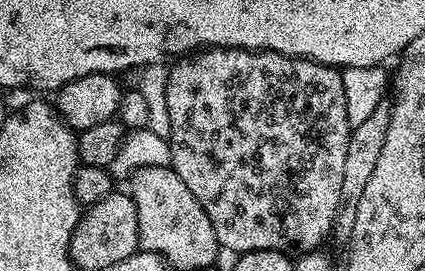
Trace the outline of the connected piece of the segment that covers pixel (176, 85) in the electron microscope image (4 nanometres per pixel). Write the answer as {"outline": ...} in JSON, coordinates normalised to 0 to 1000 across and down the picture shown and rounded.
{"outline":[[[492,173],[454,203],[428,203],[395,255],[395,454],[400,458],[398,616],[433,668],[489,801],[508,882],[525,923],[544,919],[551,941],[647,919],[675,941],[727,934],[779,871],[786,812],[795,801],[800,686],[809,679],[809,572],[819,572],[819,513],[826,465],[819,410],[809,410],[809,292],[784,240],[755,240],[722,210],[680,210],[593,181],[496,181]]]}

